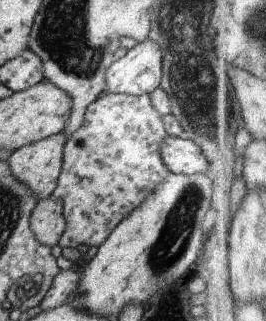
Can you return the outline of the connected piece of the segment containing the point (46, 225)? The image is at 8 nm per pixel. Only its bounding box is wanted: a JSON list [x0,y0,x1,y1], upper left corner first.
[31,195,66,245]

